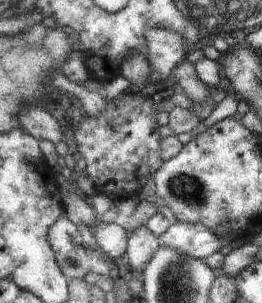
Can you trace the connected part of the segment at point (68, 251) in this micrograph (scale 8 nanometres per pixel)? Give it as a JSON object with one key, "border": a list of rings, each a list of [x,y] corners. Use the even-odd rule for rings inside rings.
{"border":[[[62,216],[50,228],[48,236],[58,269],[68,281],[114,274],[113,267],[102,260],[100,252],[84,242],[77,226],[67,216]]]}

